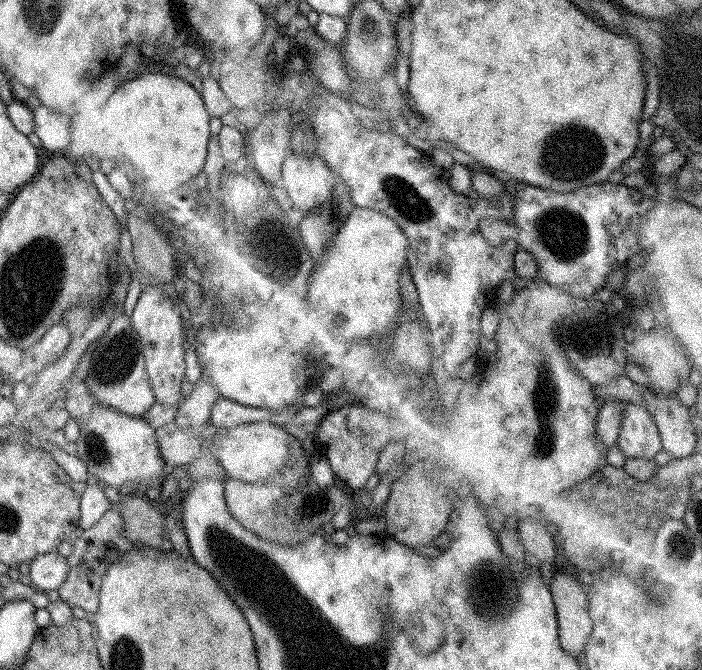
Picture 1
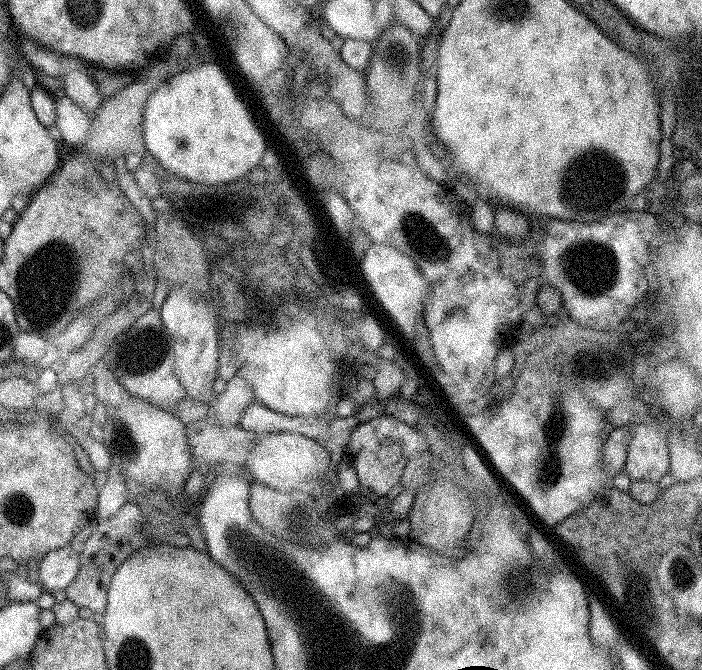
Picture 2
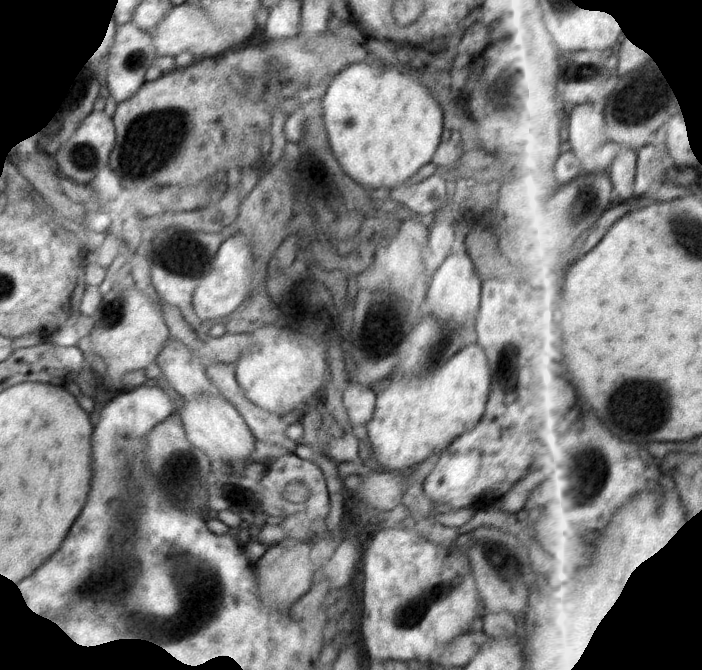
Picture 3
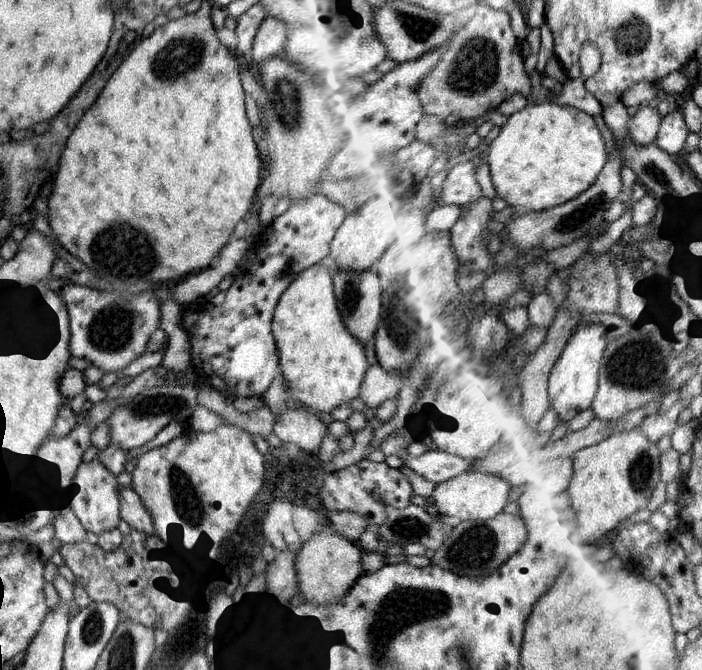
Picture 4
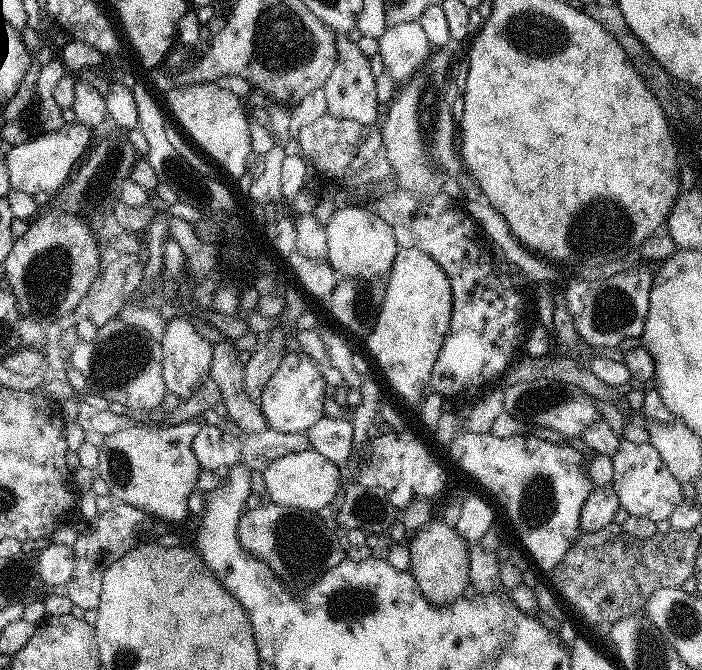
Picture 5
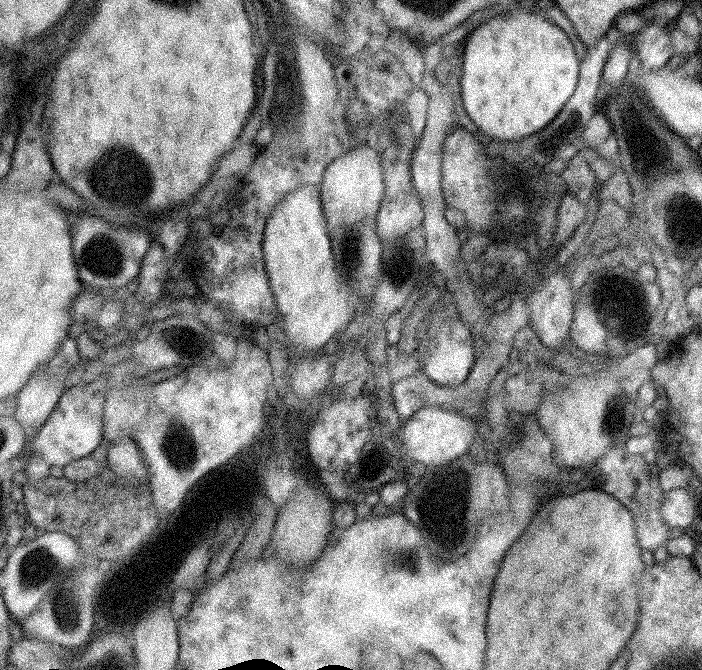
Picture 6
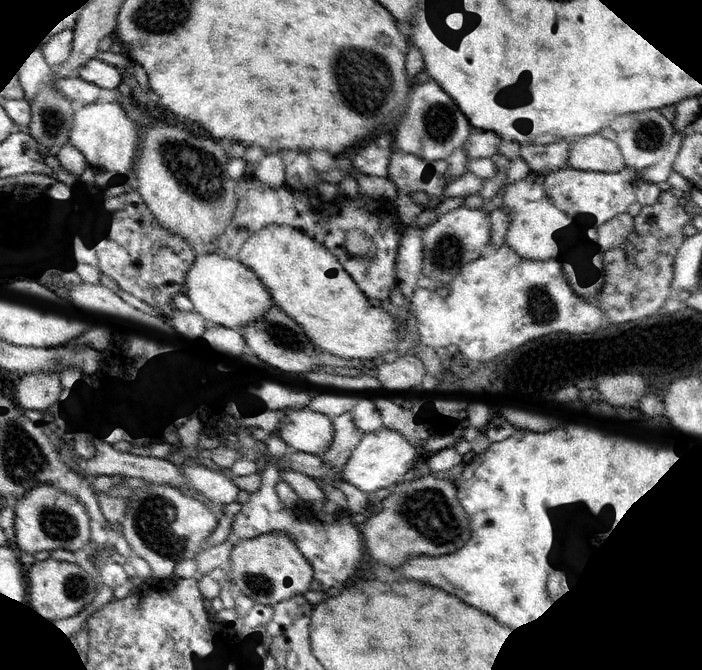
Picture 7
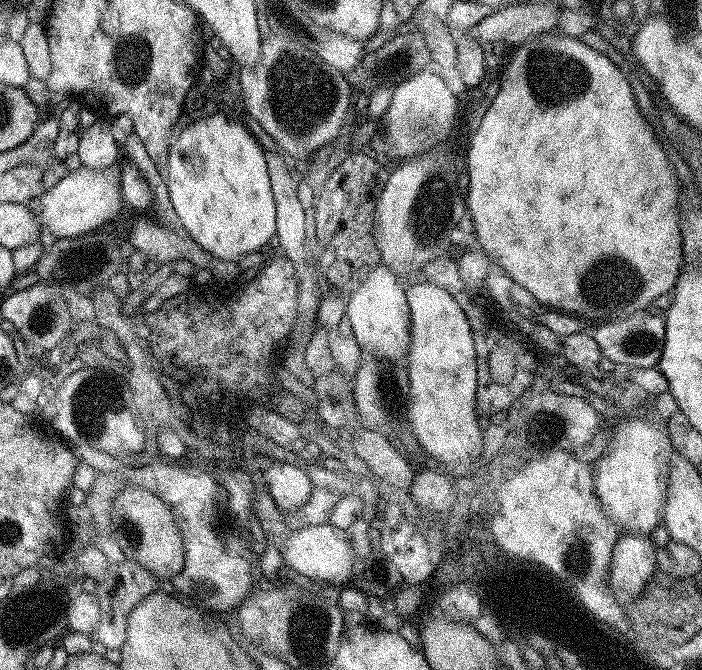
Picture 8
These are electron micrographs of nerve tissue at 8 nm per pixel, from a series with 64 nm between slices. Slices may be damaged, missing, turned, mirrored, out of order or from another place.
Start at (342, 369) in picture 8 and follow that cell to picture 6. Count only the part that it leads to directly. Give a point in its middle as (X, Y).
(396, 218)

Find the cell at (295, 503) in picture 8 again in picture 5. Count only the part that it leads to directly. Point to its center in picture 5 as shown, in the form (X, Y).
(292, 403)

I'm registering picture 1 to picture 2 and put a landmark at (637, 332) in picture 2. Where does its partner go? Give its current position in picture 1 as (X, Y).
(611, 302)

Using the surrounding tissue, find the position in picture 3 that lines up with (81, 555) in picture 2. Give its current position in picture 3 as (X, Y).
(11, 353)

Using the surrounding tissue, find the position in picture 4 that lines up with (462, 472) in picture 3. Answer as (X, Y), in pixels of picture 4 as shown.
(243, 362)

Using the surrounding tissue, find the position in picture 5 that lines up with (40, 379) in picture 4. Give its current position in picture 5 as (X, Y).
(680, 354)

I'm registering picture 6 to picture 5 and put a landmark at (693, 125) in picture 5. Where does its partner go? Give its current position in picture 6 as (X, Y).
(26, 76)

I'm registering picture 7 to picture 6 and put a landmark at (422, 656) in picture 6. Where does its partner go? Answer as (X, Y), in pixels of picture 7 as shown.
(552, 583)

